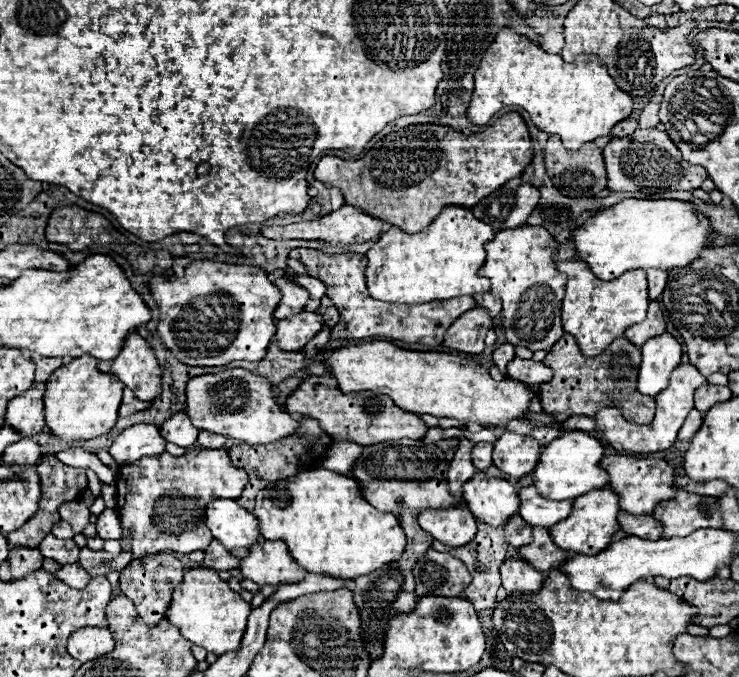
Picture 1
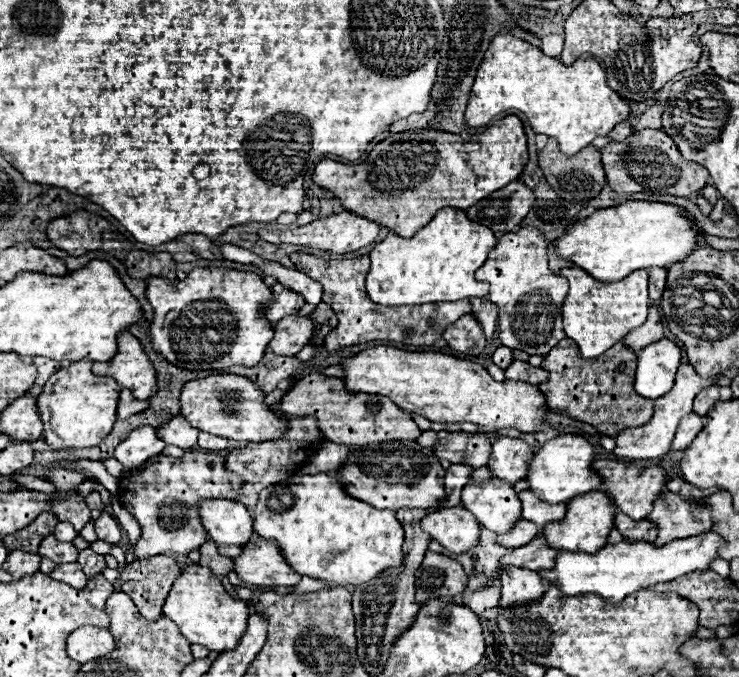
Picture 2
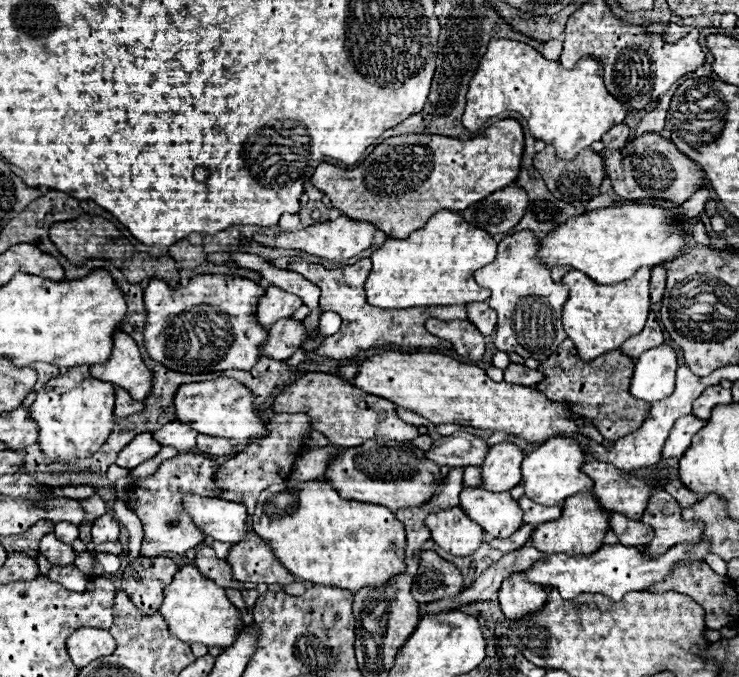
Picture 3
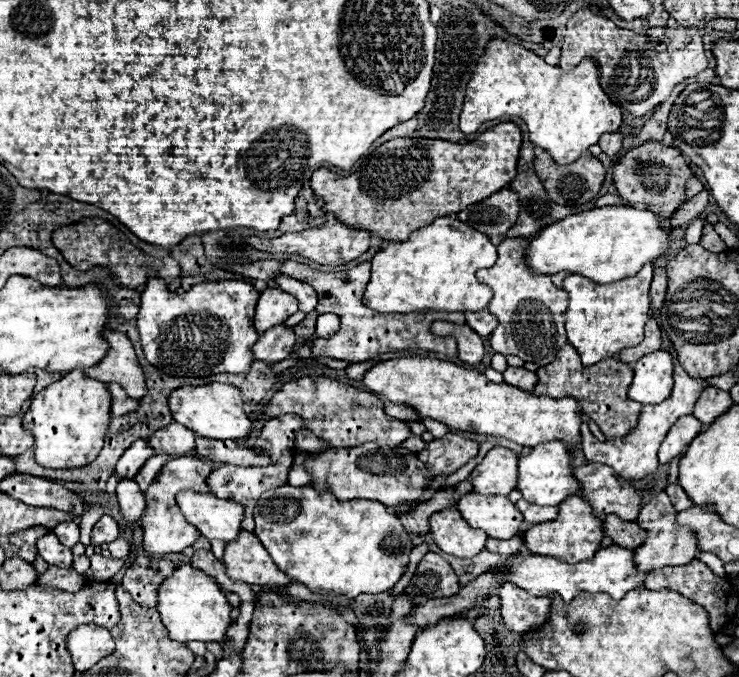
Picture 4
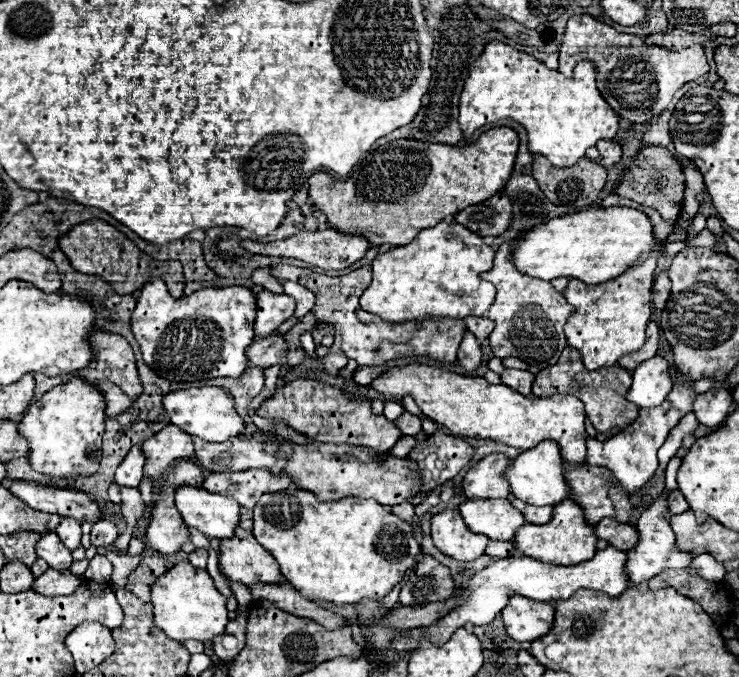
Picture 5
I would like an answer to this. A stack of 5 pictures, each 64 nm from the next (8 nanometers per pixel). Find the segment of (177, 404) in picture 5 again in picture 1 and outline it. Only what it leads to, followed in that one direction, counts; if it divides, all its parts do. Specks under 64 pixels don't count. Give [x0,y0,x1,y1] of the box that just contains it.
[184,368,298,444]

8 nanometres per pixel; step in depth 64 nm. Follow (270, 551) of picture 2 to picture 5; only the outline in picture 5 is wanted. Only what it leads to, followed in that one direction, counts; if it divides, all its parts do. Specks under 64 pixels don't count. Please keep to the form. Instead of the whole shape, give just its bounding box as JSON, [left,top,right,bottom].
[220,528,286,584]

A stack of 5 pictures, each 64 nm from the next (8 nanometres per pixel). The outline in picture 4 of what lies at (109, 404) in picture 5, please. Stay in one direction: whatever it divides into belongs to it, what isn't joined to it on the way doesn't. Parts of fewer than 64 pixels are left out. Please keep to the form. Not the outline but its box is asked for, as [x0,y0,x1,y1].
[106,382,138,416]

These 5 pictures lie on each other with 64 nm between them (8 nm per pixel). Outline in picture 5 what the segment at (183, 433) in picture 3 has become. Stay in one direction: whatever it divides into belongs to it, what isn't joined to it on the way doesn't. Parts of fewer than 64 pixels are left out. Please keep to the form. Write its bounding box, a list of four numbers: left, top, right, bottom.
[142,426,194,482]

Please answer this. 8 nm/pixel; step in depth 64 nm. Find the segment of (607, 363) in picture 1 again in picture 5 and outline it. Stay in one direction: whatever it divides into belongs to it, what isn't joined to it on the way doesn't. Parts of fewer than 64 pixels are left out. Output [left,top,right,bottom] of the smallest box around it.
[532,346,638,432]

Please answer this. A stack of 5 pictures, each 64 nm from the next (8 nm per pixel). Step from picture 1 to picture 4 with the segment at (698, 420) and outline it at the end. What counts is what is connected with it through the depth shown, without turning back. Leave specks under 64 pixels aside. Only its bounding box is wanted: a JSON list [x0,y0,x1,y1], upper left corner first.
[658,416,700,464]

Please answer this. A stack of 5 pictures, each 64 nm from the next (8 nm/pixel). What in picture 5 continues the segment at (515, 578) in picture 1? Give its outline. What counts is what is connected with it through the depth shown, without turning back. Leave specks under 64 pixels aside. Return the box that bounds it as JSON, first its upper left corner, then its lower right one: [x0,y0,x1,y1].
[502,596,554,642]

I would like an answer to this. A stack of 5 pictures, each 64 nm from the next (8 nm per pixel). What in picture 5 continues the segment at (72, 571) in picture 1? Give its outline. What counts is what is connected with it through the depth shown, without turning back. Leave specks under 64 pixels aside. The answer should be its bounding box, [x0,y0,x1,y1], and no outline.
[32,568,82,596]

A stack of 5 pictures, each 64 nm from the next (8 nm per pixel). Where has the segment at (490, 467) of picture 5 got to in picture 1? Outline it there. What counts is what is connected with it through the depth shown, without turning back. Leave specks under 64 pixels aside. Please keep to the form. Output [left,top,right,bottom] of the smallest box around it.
[492,432,540,482]

